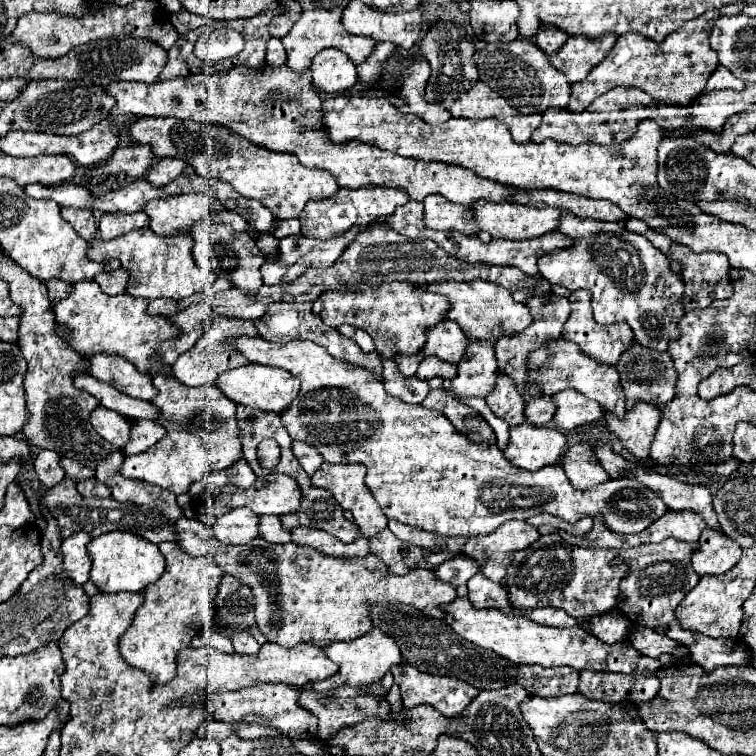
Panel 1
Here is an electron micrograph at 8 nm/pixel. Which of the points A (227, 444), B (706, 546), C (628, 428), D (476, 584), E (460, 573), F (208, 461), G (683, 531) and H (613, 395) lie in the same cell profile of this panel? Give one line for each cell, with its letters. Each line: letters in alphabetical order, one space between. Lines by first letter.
A F
B
C
D
E
G
H

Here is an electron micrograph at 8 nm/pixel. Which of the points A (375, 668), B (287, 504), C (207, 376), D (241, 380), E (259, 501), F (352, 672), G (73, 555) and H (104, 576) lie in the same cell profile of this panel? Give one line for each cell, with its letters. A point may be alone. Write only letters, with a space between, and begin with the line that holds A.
A F
B E
C
D
G
H

